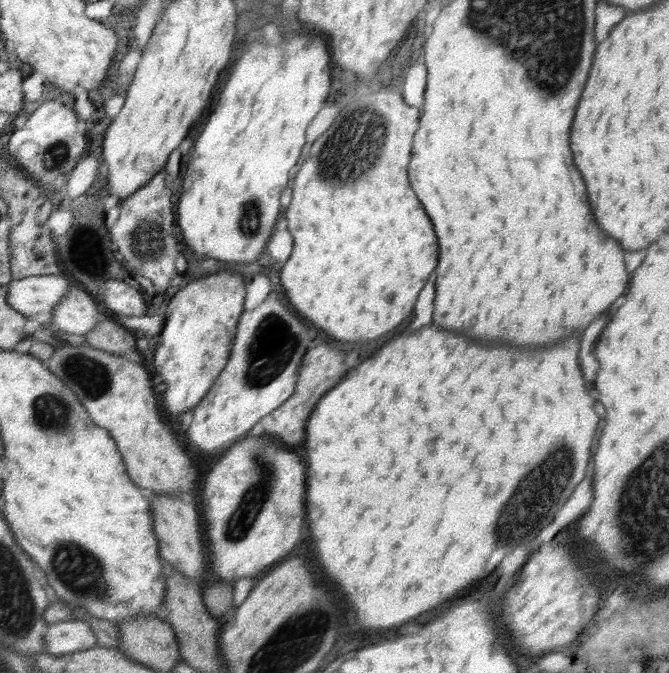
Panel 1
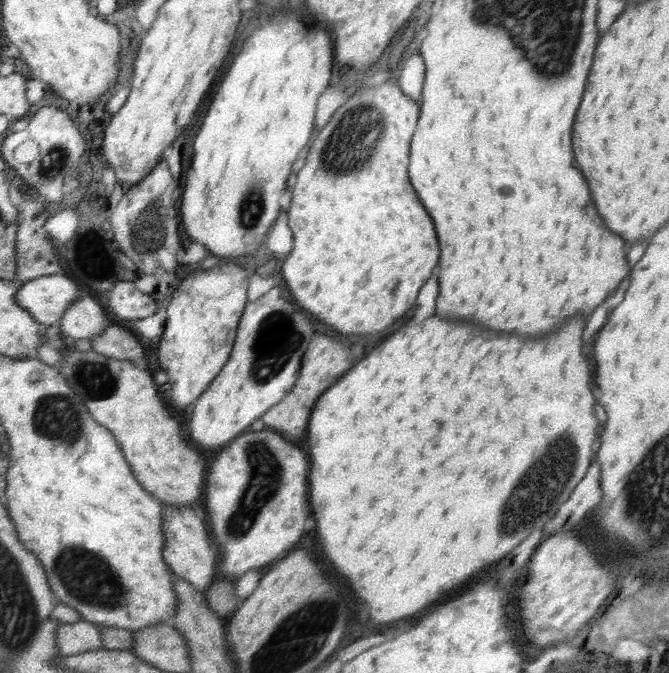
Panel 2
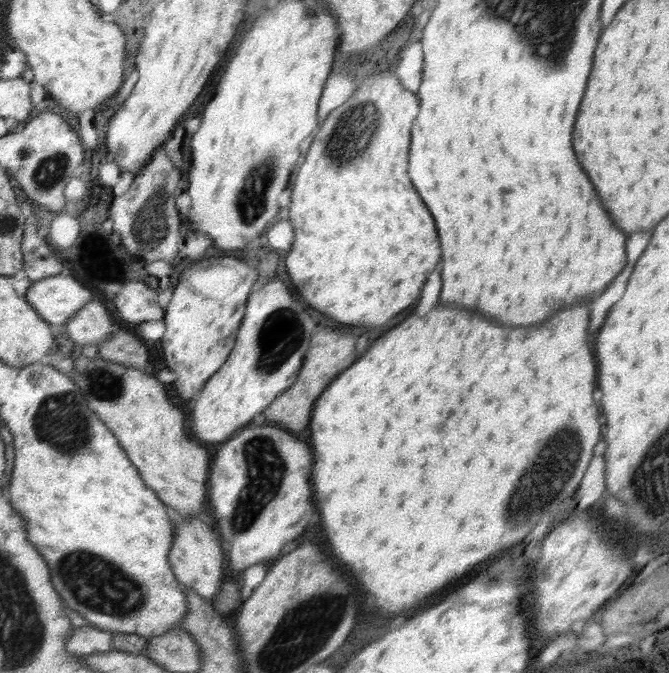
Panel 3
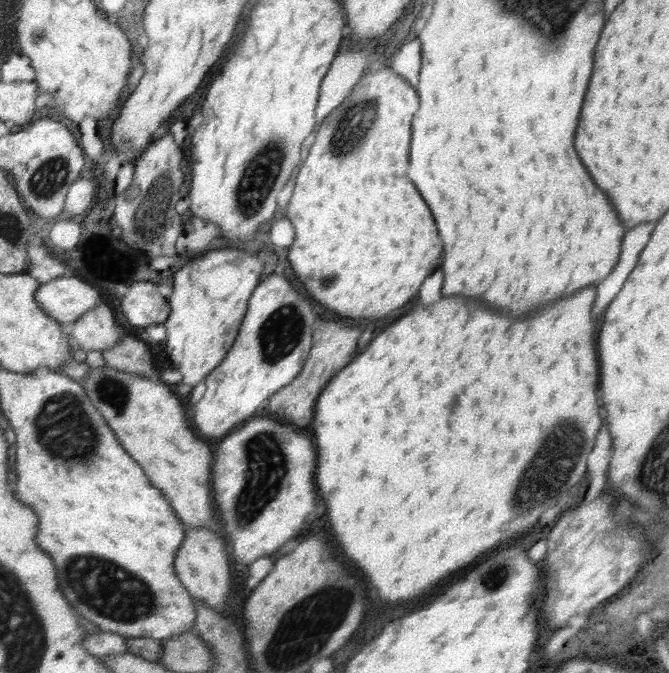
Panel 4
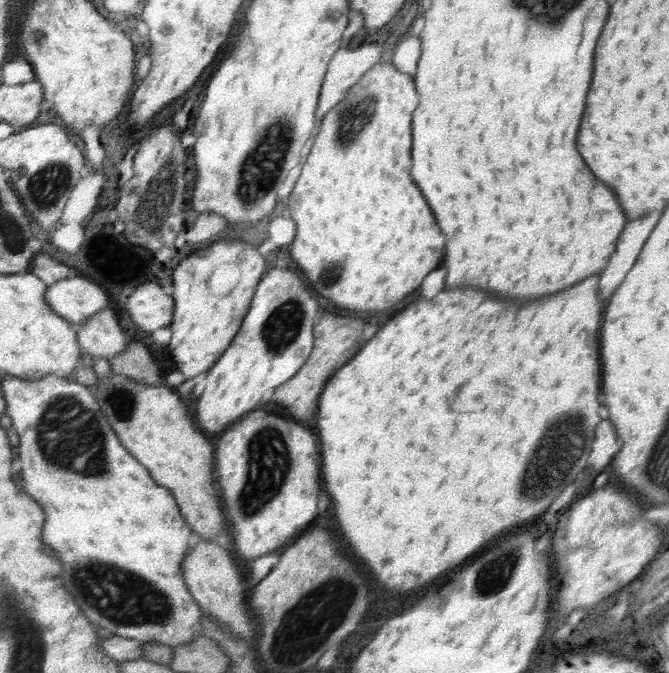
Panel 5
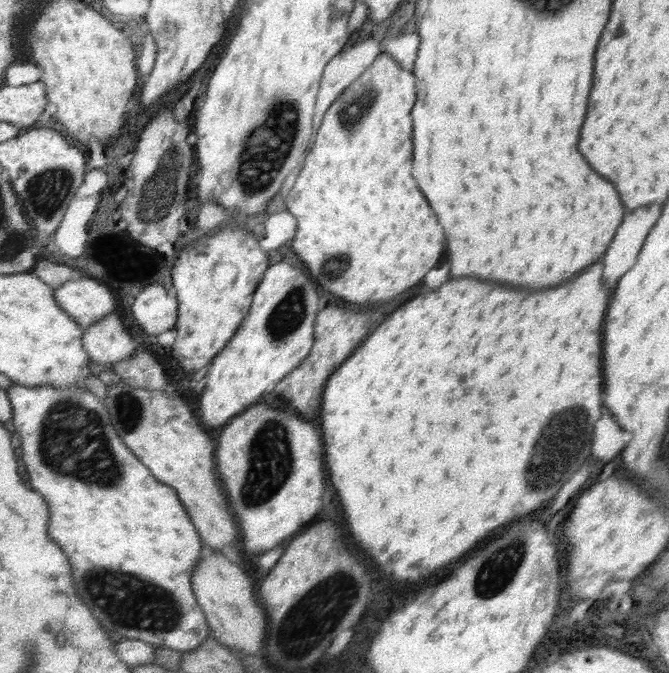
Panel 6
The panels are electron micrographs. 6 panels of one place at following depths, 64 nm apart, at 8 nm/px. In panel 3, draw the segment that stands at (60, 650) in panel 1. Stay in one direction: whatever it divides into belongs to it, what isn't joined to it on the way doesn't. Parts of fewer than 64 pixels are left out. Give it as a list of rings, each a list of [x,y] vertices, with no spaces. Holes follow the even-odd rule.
[[[90,623],[72,630],[72,636],[66,640],[64,647],[68,652],[79,655],[114,651],[112,633]]]

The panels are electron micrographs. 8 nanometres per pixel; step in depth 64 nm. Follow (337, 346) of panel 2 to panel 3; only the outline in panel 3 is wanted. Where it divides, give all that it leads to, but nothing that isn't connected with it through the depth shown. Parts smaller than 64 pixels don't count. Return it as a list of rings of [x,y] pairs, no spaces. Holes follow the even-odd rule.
[[[324,326],[320,330],[320,334],[316,334],[316,336],[311,338],[310,346],[304,356],[303,365],[297,380],[264,409],[265,422],[286,428],[291,434],[304,430],[308,426],[310,418],[312,418],[317,398],[336,378],[336,374],[346,370],[357,359],[356,342],[358,342],[358,336],[354,336],[354,332],[346,332],[346,330],[340,330],[340,328]]]

